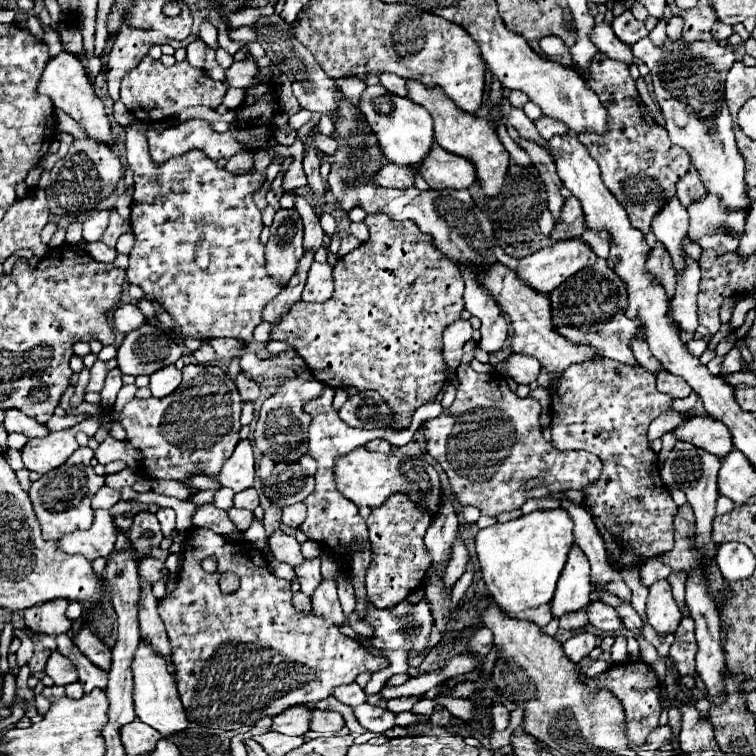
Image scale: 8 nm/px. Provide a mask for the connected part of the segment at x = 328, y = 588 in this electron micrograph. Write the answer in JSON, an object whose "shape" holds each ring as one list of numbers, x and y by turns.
{"shape":[[322,580,322,584,312,594,312,610,316,616,324,616,326,620,332,620,332,624,340,626,346,618,336,594,336,582,334,580]]}

